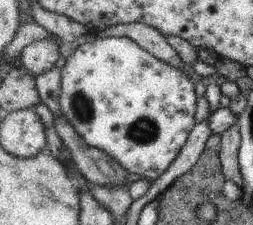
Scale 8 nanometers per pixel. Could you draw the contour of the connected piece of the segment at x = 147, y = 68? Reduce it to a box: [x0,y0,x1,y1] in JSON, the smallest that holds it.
[61,36,196,179]

